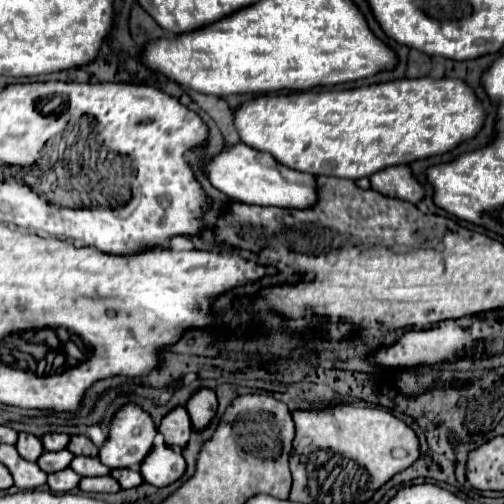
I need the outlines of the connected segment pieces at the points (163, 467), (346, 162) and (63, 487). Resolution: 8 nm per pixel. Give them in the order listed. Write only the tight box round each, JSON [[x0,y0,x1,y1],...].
[[140,446,186,488],[236,78,486,180],[48,468,82,492]]

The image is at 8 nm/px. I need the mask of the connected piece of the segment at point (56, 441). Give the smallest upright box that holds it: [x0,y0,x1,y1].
[42,434,70,452]

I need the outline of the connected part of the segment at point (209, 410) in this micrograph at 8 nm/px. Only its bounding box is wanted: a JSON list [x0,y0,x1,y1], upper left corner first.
[186,390,218,432]

